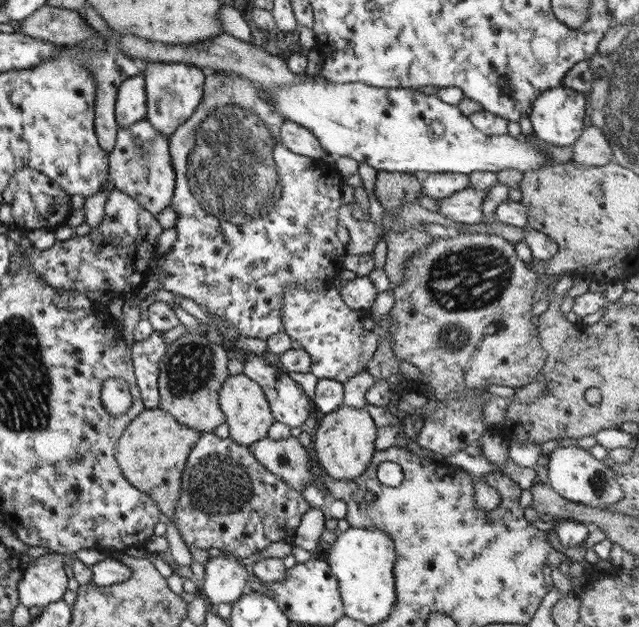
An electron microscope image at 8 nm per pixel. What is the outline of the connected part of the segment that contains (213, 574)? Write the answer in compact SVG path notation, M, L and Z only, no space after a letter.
M225 554L225 557L210 558L203 566L201 593L211 610L218 603L234 602L246 592L249 568L239 565L234 556Z

